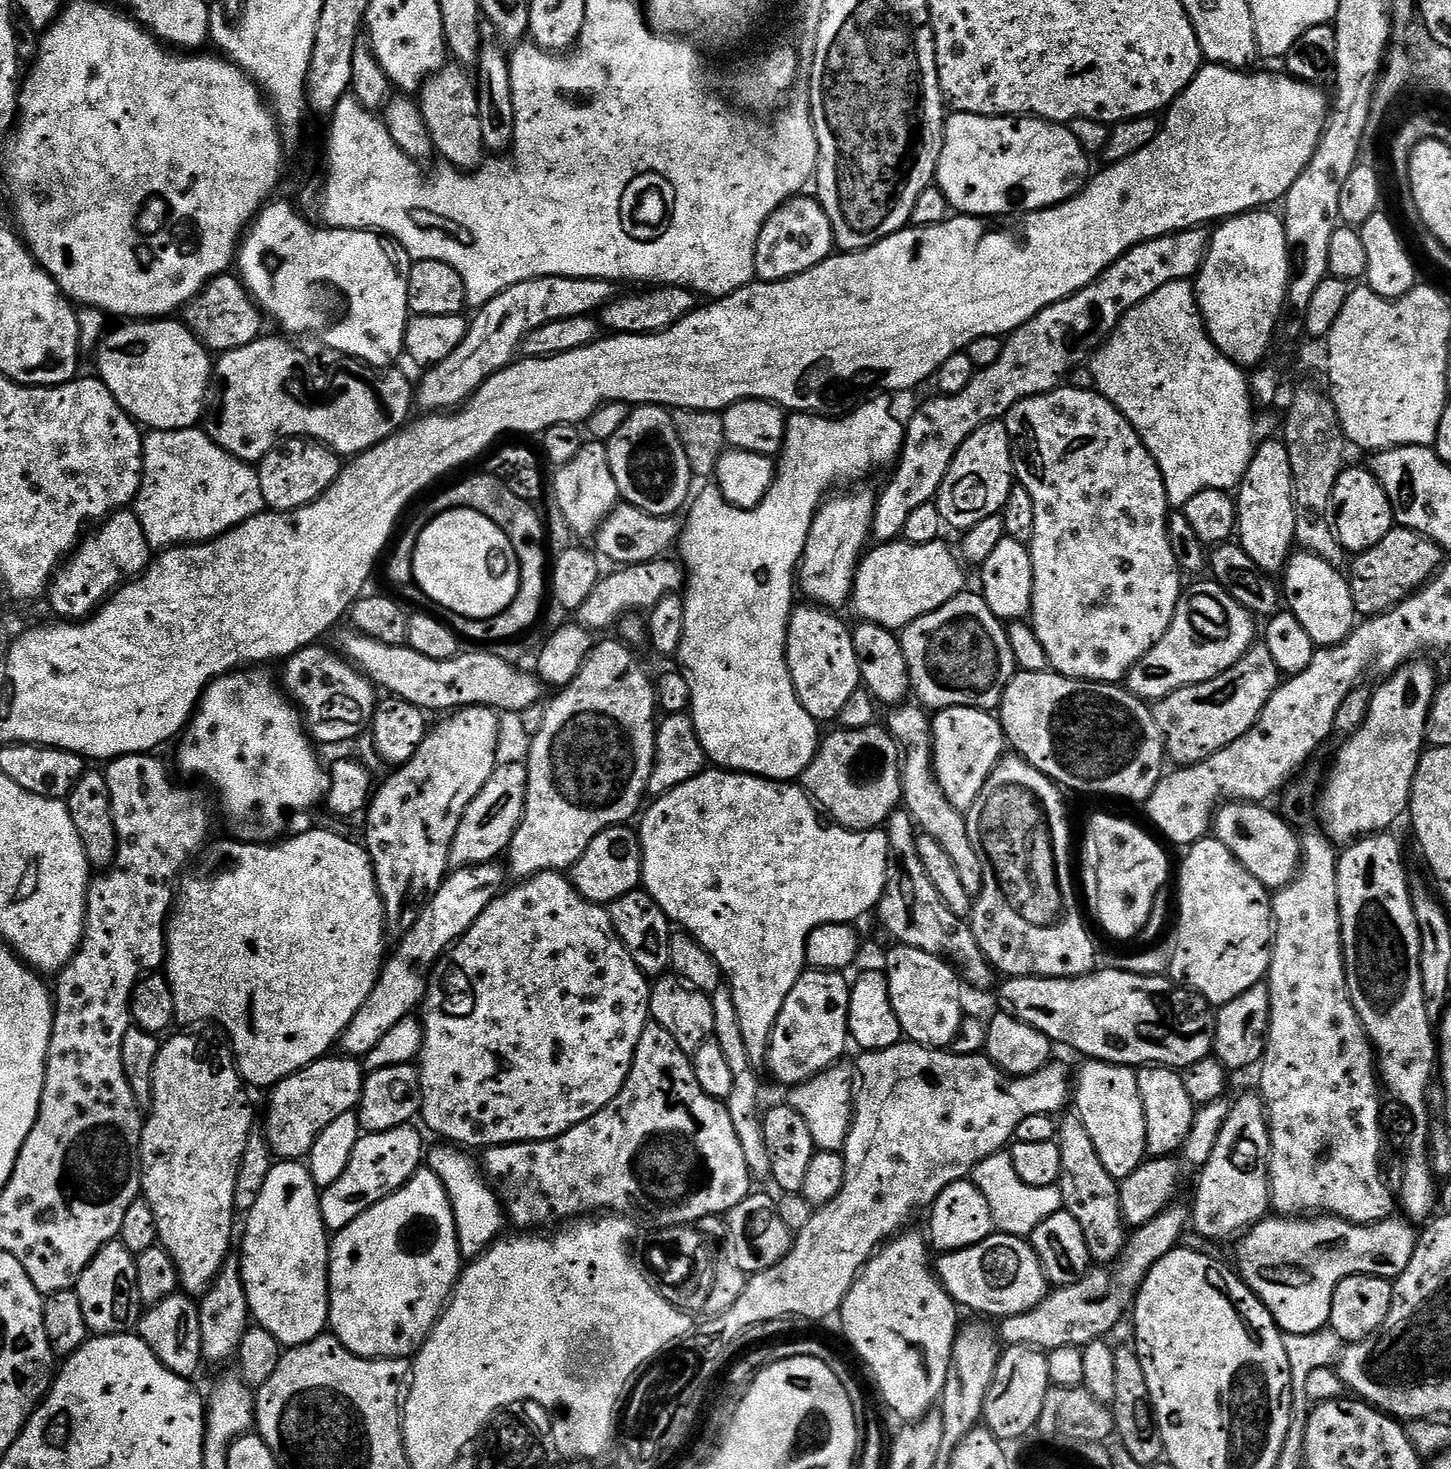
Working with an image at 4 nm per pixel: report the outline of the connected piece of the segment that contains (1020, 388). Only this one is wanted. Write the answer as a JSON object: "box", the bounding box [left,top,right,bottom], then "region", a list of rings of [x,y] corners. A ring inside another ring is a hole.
{"box":[871,226,1209,542],"region":[[[1197,226],[1135,244],[1129,252],[1120,255],[1093,284],[1088,284],[1082,290],[1075,292],[1073,296],[1066,297],[1065,300],[1059,300],[1046,306],[1034,318],[1030,318],[1030,322],[1026,322],[1011,333],[1004,340],[1004,350],[998,358],[998,362],[994,362],[994,366],[979,369],[974,374],[970,386],[966,386],[966,390],[958,390],[958,394],[949,396],[936,394],[933,400],[926,401],[913,414],[912,421],[907,421],[904,446],[900,450],[900,458],[894,468],[896,477],[885,486],[884,492],[882,488],[876,501],[871,539],[876,542],[891,542],[901,539],[910,514],[914,514],[914,510],[918,510],[918,506],[935,501],[936,494],[940,491],[942,482],[950,470],[950,462],[954,462],[954,454],[958,454],[962,442],[966,442],[966,438],[970,438],[970,434],[974,434],[974,430],[978,430],[978,426],[1007,416],[1008,411],[1018,402],[1028,400],[1031,396],[1041,396],[1047,392],[1053,392],[1055,388],[1061,387],[1063,380],[1060,379],[1063,376],[1064,379],[1071,377],[1073,369],[1085,363],[1090,349],[1107,341],[1120,324],[1120,319],[1130,310],[1134,310],[1134,306],[1138,306],[1143,300],[1150,298],[1150,294],[1154,294],[1154,290],[1166,286],[1170,282],[1192,280],[1200,271],[1200,267],[1204,265],[1209,239],[1209,229]]]}

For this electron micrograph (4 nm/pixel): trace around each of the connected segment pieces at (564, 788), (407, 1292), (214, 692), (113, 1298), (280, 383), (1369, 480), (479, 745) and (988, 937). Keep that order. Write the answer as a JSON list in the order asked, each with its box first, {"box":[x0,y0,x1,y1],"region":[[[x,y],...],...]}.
[{"box":[506,639,658,878],"region":[[[619,639],[604,640],[601,644],[599,641],[586,658],[582,670],[578,670],[574,682],[570,682],[565,688],[559,689],[555,693],[556,697],[552,701],[547,701],[545,722],[542,725],[542,730],[538,731],[536,736],[531,737],[529,744],[532,745],[528,748],[528,760],[526,759],[528,793],[524,803],[524,817],[514,834],[512,845],[509,846],[506,853],[506,861],[508,860],[508,864],[506,863],[507,871],[511,875],[513,872],[514,875],[520,876],[516,878],[537,876],[540,872],[558,872],[571,869],[572,865],[578,862],[578,858],[582,858],[586,846],[590,846],[590,842],[594,842],[594,838],[598,834],[602,834],[602,830],[627,825],[631,821],[628,819],[636,811],[638,811],[637,813],[641,811],[642,805],[648,796],[648,783],[650,782],[652,767],[654,766],[654,742],[656,741],[656,725],[658,723],[658,705],[653,673],[648,673],[644,669],[643,662],[635,655],[639,656],[629,645],[621,642]]]},{"box":[328,1167,462,1360],"region":[[[421,1167],[398,1191],[356,1216],[350,1226],[335,1233],[328,1253],[328,1323],[342,1346],[367,1360],[398,1360],[420,1351],[444,1311],[456,1281],[462,1257],[456,1237],[452,1203],[431,1168]]]},{"box":[178,670,328,838],"region":[[[237,670],[209,684],[178,745],[180,768],[186,775],[201,776],[209,789],[216,788],[225,810],[238,823],[253,824],[260,835],[257,837],[276,838],[284,828],[284,812],[300,812],[325,799],[328,772],[316,757],[317,749],[306,731],[300,709],[285,695],[281,685],[272,681],[271,674],[264,671],[268,670]]]},{"box":[74,1239,142,1336],"region":[[[119,1239],[111,1240],[82,1270],[74,1289],[78,1302],[82,1302],[82,1315],[86,1317],[89,1333],[98,1336],[123,1336],[131,1333],[140,1323],[142,1305],[138,1298],[138,1270],[136,1256],[126,1250]]]},{"box":[206,335,414,462],"region":[[[261,335],[260,339],[250,342],[250,346],[242,346],[233,352],[223,353],[214,364],[214,383],[210,388],[210,403],[206,408],[206,431],[211,436],[213,442],[222,445],[231,456],[236,456],[239,460],[245,462],[259,462],[264,459],[265,454],[272,451],[281,442],[289,438],[308,437],[321,444],[325,444],[326,447],[332,449],[333,452],[339,454],[341,457],[351,458],[360,455],[360,453],[366,450],[370,450],[376,444],[382,443],[386,437],[392,436],[409,423],[410,415],[408,416],[408,411],[413,411],[414,408],[414,384],[413,381],[408,381],[399,372],[399,367],[373,368],[371,364],[364,364],[360,360],[352,359],[351,356],[336,354],[331,357],[333,360],[328,360],[321,366],[320,373],[317,376],[312,376],[312,364],[308,361],[308,356],[302,349],[295,348],[292,345],[295,343],[283,335],[268,335]]]},{"box":[1332,467,1394,554],"region":[[[1345,467],[1334,486],[1332,507],[1336,533],[1348,554],[1359,554],[1378,546],[1378,542],[1382,542],[1382,538],[1386,538],[1394,527],[1390,498],[1386,498],[1386,490],[1382,490],[1378,478],[1367,467]]]},{"box":[363,708,500,942],"region":[[[458,708],[451,714],[445,715],[440,725],[433,727],[429,731],[428,737],[422,742],[422,746],[418,746],[418,750],[414,754],[414,758],[410,758],[410,762],[399,765],[395,769],[396,772],[384,785],[375,789],[374,795],[366,809],[366,817],[368,816],[368,825],[364,828],[363,843],[368,849],[368,856],[372,859],[374,866],[374,874],[378,882],[378,890],[380,897],[384,903],[384,927],[389,937],[393,936],[393,941],[399,942],[405,934],[410,930],[410,926],[414,926],[414,922],[419,918],[421,912],[427,906],[432,895],[439,890],[441,884],[444,883],[445,876],[450,871],[448,863],[448,855],[452,849],[454,842],[454,834],[458,830],[458,822],[462,822],[462,814],[466,810],[466,806],[470,806],[470,802],[474,802],[474,798],[478,794],[478,790],[482,790],[482,786],[486,786],[486,782],[490,778],[490,774],[497,768],[498,759],[496,760],[496,747],[500,744],[500,720],[494,708]]]},{"box":[966,755,1097,978],"region":[[[1005,755],[966,813],[970,842],[974,842],[974,850],[978,850],[984,875],[984,889],[972,906],[972,933],[988,963],[997,973],[1005,972],[1003,975],[1008,978],[1025,974],[1054,978],[1086,976],[1097,967],[1096,944],[1084,925],[1084,916],[1076,901],[1074,872],[1062,872],[1048,808],[1038,792],[1034,792],[1048,786],[1046,777],[1022,757]]]}]

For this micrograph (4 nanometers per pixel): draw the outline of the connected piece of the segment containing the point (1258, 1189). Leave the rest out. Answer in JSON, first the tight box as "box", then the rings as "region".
{"box":[1190,1091,1272,1240],"region":[[[1255,1091],[1248,1092],[1245,1096],[1240,1096],[1234,1100],[1231,1105],[1232,1109],[1226,1118],[1226,1122],[1222,1126],[1222,1134],[1218,1134],[1218,1142],[1214,1142],[1214,1150],[1210,1150],[1210,1158],[1199,1169],[1200,1185],[1196,1188],[1196,1201],[1190,1204],[1190,1224],[1200,1236],[1205,1236],[1208,1240],[1232,1240],[1244,1235],[1248,1229],[1253,1228],[1259,1220],[1265,1219],[1269,1215],[1270,1205],[1272,1202],[1272,1190],[1268,1187],[1268,1159],[1272,1153],[1272,1143],[1270,1142],[1270,1134],[1268,1133],[1268,1117],[1264,1107],[1264,1097],[1257,1094]]]}

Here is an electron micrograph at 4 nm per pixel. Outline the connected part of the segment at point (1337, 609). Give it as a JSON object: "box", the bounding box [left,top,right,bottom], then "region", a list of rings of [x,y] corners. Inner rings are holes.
{"box":[1282,551,1358,646],"region":[[[1297,551],[1288,561],[1282,573],[1282,596],[1287,611],[1296,615],[1298,622],[1306,626],[1306,634],[1318,646],[1340,644],[1358,624],[1358,613],[1354,606],[1348,577],[1330,562],[1322,562],[1313,552]]]}

